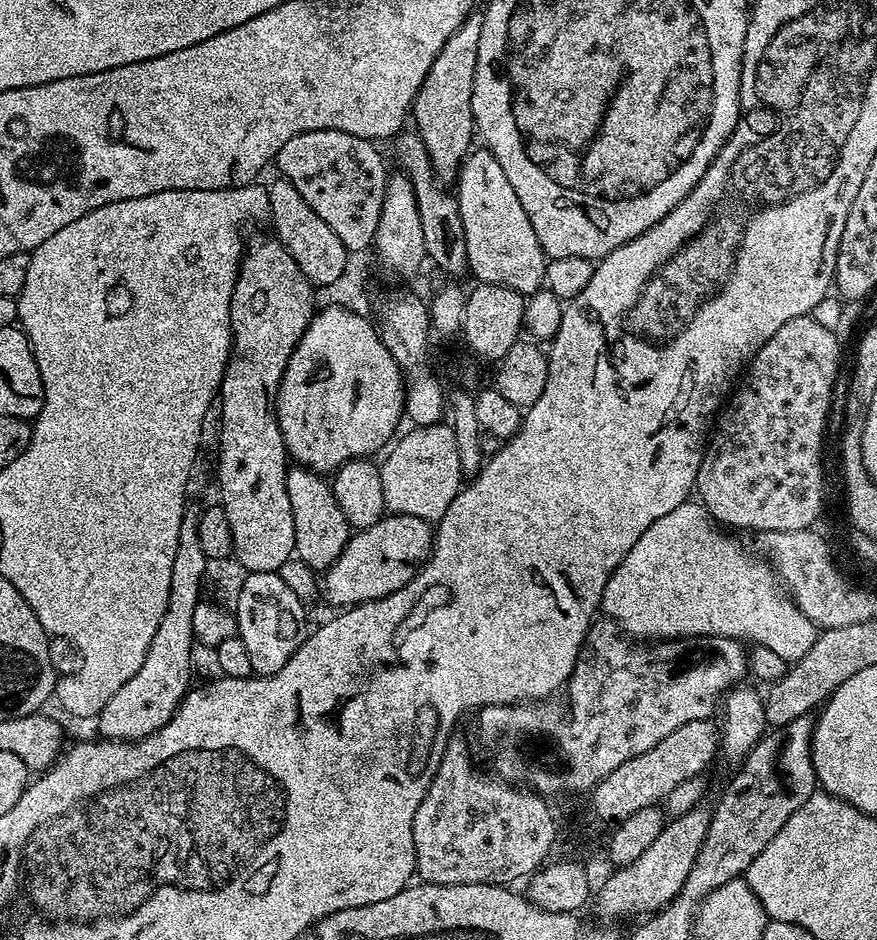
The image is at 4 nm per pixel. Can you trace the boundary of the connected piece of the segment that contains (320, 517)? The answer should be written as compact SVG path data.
M292 466L288 470L288 493L290 510L294 514L295 555L298 560L300 556L301 562L308 568L328 569L348 545L350 535L346 514L342 514L342 506L338 506L334 498L331 483L309 468Z

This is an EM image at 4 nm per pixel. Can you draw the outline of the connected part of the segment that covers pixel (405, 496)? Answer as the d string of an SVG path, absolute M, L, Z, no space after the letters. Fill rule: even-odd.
M444 422L425 428L416 426L411 430L413 432L406 433L404 437L401 435L387 449L388 457L380 464L384 506L389 513L398 516L439 522L462 487L454 430Z

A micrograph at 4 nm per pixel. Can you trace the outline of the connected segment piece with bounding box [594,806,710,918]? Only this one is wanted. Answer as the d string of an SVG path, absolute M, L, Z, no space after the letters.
M704 806L691 808L686 814L682 814L679 818L672 818L667 821L662 830L662 834L658 834L658 838L654 838L654 842L645 852L642 858L638 858L638 862L626 864L615 869L616 873L605 882L594 896L594 904L600 907L601 917L612 918L608 916L640 916L645 914L655 914L670 904L672 899L682 890L682 886L686 882L686 878L690 874L690 870L694 866L694 862L698 858L698 850L704 841L704 835L708 829L710 819L709 809Z

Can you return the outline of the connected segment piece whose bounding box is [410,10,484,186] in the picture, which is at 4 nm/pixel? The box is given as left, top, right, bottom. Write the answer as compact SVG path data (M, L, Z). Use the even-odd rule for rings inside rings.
M473 10L468 13L462 26L454 30L434 60L434 66L426 74L422 86L412 104L411 119L416 119L415 131L420 133L430 156L432 169L440 183L448 186L459 177L460 165L473 147L474 121L472 118L472 95L474 94L474 74L478 66L478 38L482 38L483 15Z

